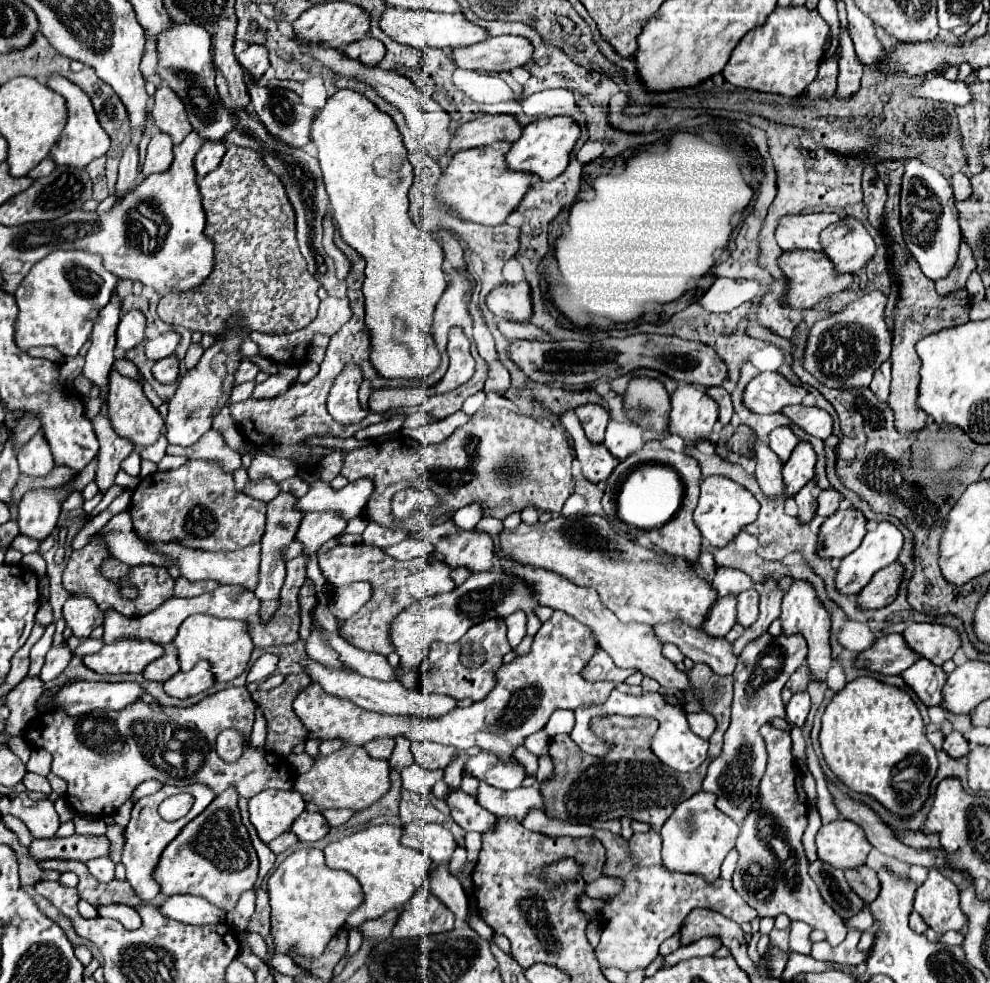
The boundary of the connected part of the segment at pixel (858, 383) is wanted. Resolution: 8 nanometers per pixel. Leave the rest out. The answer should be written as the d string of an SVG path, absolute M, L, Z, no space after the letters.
M882 291L864 293L860 299L846 303L838 313L820 319L808 331L804 353L804 369L830 389L862 389L868 387L874 371L890 359L892 337L884 323L884 307L888 295Z

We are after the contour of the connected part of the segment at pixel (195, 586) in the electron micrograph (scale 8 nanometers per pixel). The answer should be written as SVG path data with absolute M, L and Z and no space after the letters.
M176 579L176 597L198 597L206 591L214 591L218 587L216 581L188 581L188 579Z

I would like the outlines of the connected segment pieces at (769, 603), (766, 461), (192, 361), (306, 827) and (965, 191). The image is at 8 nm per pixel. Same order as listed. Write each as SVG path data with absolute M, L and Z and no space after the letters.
M768 579L764 583L764 595L760 599L760 613L758 619L744 631L744 635L734 643L734 655L742 653L742 647L746 647L746 643L762 637L766 633L766 629L770 627L770 623L774 619L780 617L780 601L782 601L782 593L778 589L778 583L774 579Z
M760 439L754 441L752 451L754 451L754 457L756 457L756 481L758 481L760 489L768 497L784 497L784 481L782 481L780 459Z
M192 343L184 359L186 368L193 368L198 363L203 353L204 349L200 343Z
M304 811L290 827L290 831L300 839L300 841L318 841L328 833L328 823L320 813L308 813Z
M952 173L952 189L954 189L954 197L960 201L968 199L970 193L972 193L972 187L970 187L970 179L964 175L964 173Z

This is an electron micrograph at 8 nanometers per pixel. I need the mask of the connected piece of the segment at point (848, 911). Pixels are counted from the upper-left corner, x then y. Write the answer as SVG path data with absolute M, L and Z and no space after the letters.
M816 859L810 865L810 877L816 881L824 901L842 917L850 919L854 917L862 907L864 901L850 889L850 885L844 879L844 871L838 871L830 867L828 863Z

